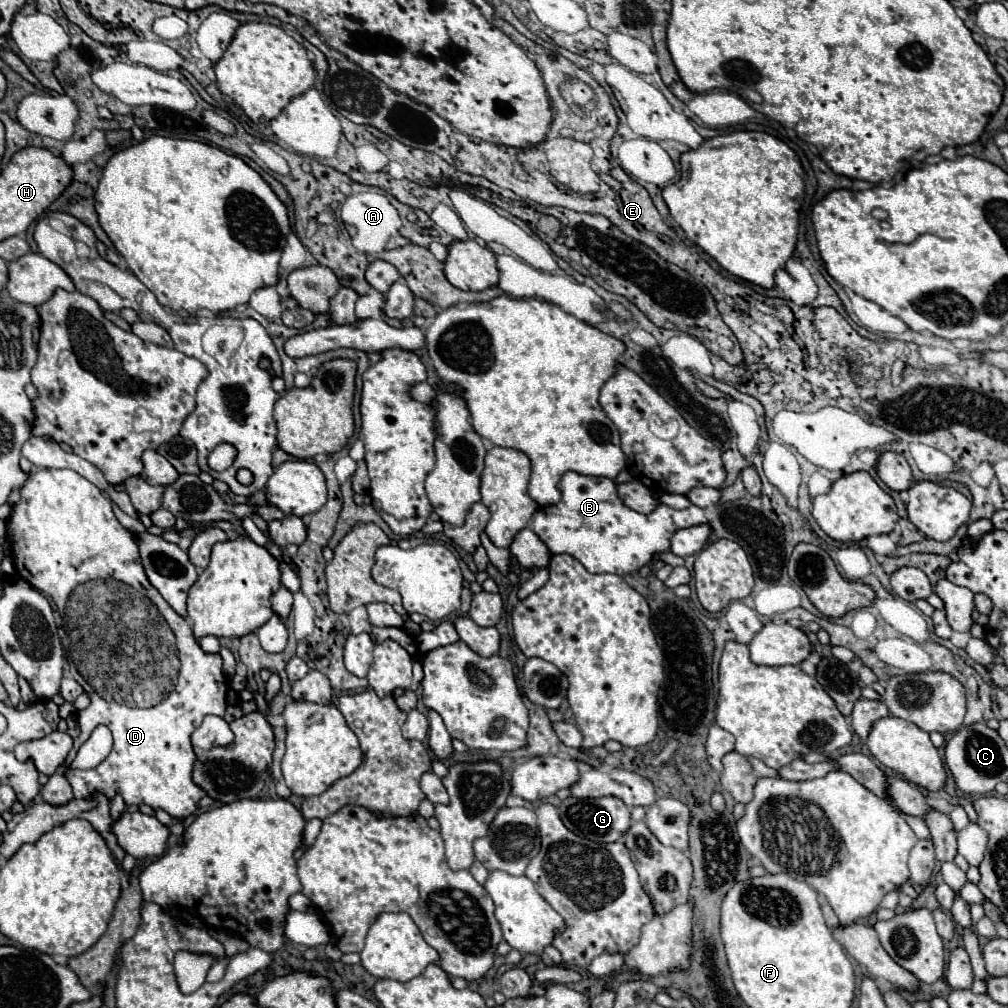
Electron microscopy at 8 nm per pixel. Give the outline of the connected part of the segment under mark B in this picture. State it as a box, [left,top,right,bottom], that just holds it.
[533,472,707,576]

